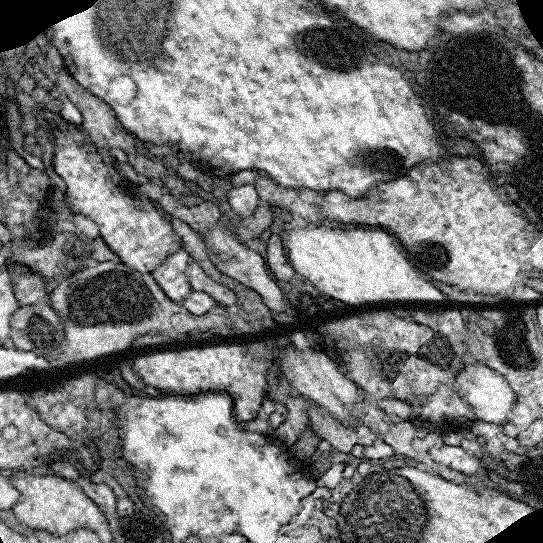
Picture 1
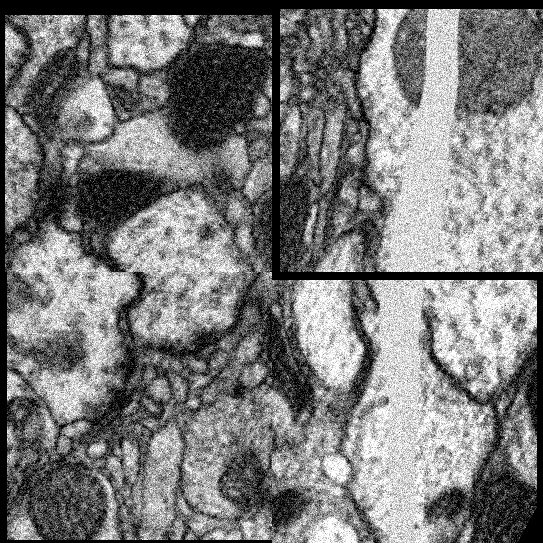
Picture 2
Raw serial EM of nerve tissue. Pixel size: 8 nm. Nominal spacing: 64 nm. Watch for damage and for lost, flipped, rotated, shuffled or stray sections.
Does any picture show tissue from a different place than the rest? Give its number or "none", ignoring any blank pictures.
none

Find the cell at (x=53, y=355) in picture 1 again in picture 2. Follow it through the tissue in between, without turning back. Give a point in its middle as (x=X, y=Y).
(x=121, y=83)

